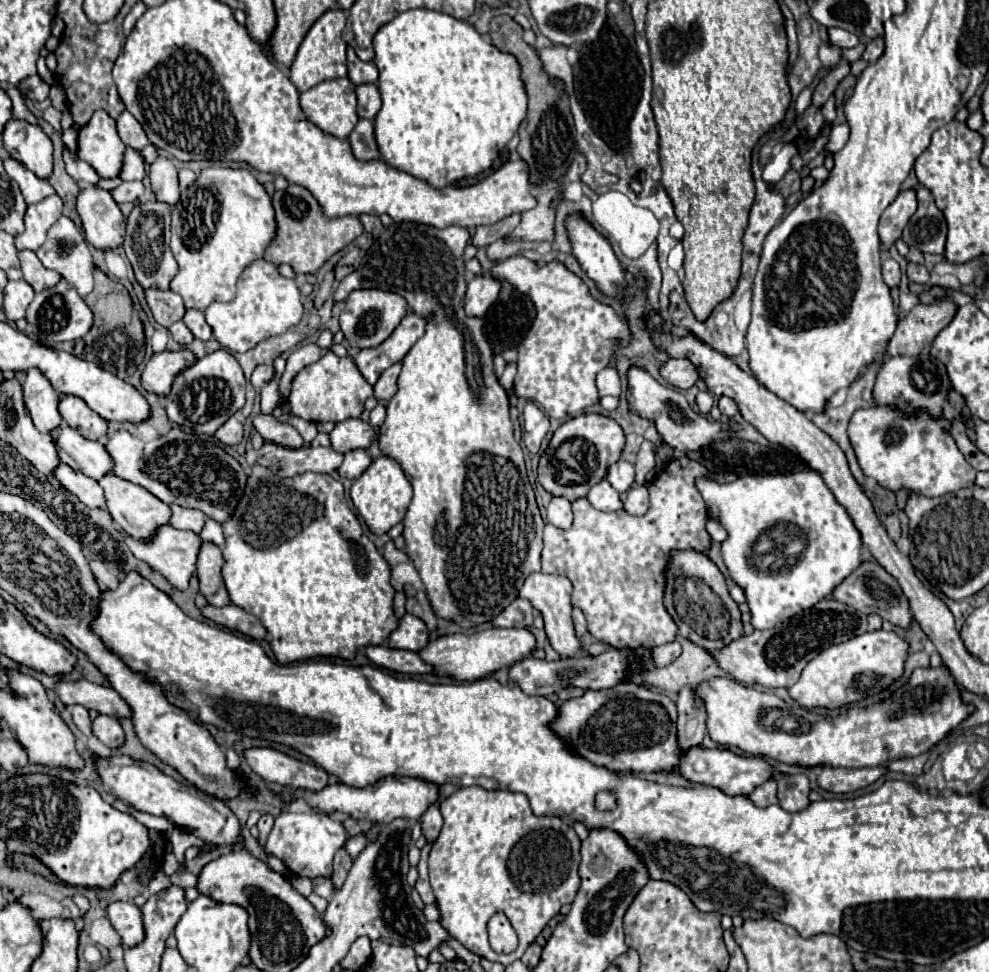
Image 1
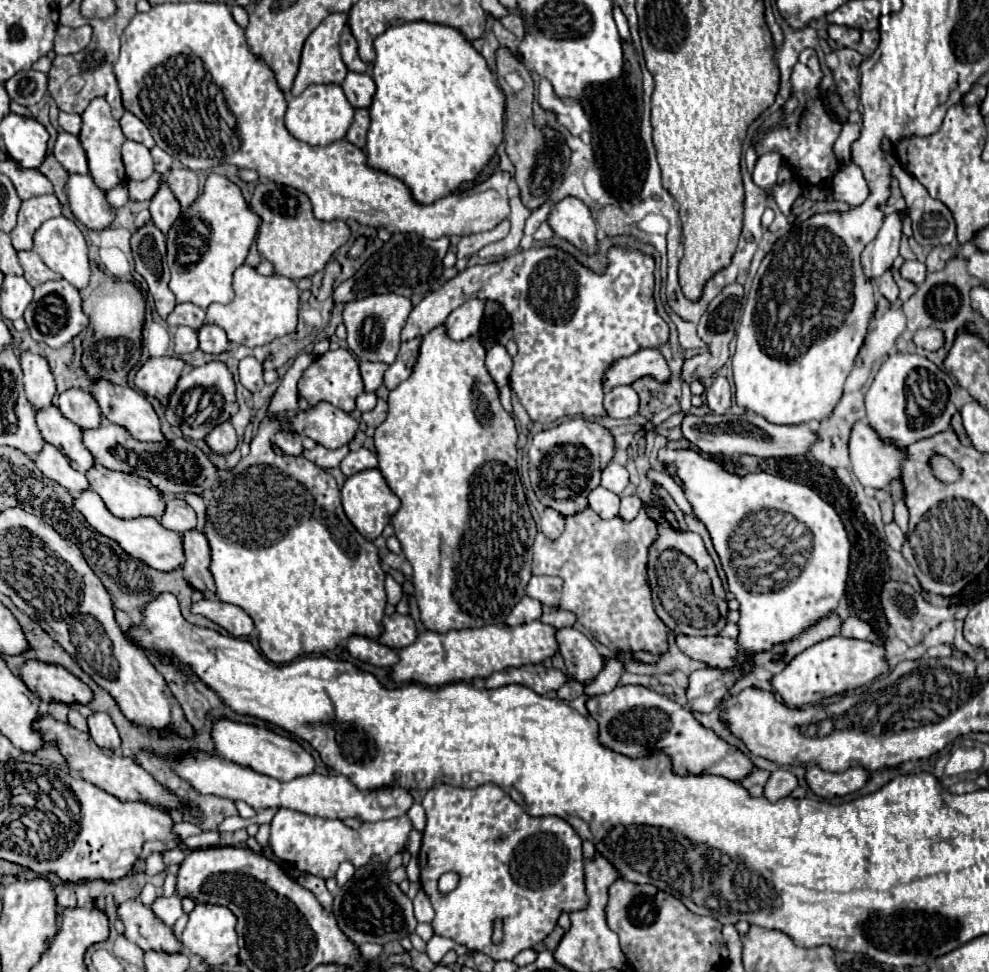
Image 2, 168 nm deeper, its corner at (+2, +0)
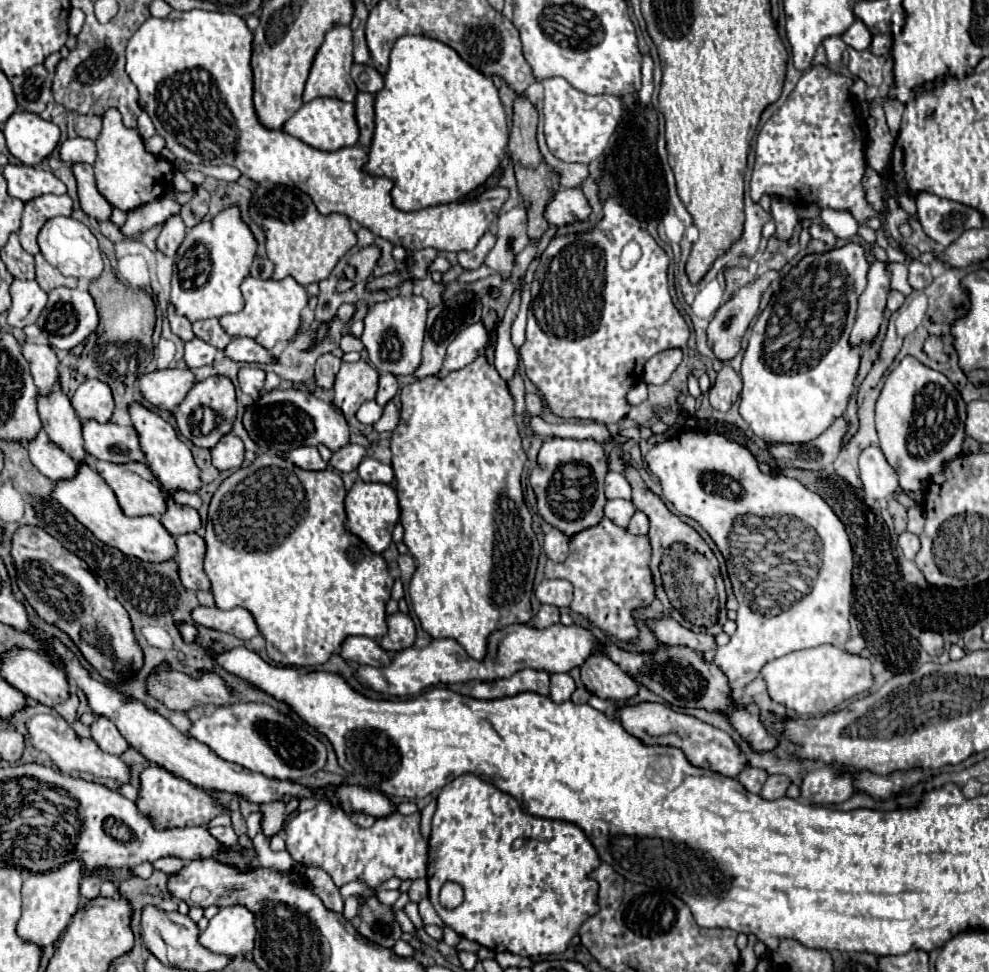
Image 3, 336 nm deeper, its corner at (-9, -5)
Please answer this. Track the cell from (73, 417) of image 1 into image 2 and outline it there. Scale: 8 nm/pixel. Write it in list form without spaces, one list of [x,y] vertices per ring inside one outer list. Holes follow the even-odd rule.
[[[72,387],[64,391],[58,399],[58,407],[64,417],[68,417],[72,423],[76,423],[80,429],[98,427],[102,421],[98,401],[92,397],[90,391]]]

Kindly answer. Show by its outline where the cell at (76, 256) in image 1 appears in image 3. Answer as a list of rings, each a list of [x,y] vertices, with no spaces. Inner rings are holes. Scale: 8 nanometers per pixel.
[[[65,216],[49,220],[39,232],[39,248],[41,254],[47,258],[47,262],[55,266],[63,276],[73,276],[81,282],[93,282],[103,272],[103,258],[101,258],[97,238],[79,220],[65,218]]]

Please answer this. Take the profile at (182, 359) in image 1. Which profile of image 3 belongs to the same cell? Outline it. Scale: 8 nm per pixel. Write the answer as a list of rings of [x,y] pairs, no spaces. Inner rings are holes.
[[[165,368],[145,374],[141,380],[141,394],[157,408],[173,412],[195,384],[195,376],[189,368]]]

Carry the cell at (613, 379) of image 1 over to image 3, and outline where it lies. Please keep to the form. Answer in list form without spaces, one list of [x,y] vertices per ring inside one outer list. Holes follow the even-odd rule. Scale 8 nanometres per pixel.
[[[663,350],[659,354],[655,354],[643,370],[643,382],[645,384],[665,384],[669,382],[671,374],[675,372],[675,368],[681,362],[681,350]]]

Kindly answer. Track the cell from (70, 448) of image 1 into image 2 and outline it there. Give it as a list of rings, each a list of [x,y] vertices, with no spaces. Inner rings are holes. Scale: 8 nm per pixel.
[[[56,405],[36,411],[36,423],[44,441],[56,445],[70,459],[72,469],[86,473],[94,465],[92,453],[82,443],[82,429],[68,421]]]

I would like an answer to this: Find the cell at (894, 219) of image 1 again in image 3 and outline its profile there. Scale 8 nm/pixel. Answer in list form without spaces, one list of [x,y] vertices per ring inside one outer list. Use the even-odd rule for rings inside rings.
[[[875,260],[869,268],[869,274],[867,274],[869,284],[867,284],[867,290],[859,296],[859,318],[851,332],[851,342],[855,344],[871,342],[879,332],[885,302],[891,292],[891,286],[889,286],[891,274],[887,270],[889,264],[891,264],[889,260],[885,262]]]

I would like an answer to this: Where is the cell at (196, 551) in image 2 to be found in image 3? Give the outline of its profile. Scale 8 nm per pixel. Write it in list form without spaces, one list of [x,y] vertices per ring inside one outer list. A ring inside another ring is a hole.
[[[183,534],[177,538],[177,562],[179,562],[179,576],[183,586],[189,590],[211,590],[211,582],[203,570],[205,558],[205,540],[199,534]]]

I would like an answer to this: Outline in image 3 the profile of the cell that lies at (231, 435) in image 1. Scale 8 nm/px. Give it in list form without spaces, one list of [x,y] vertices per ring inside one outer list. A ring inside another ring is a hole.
[[[229,432],[217,442],[217,446],[211,450],[211,454],[213,454],[213,464],[219,470],[237,470],[243,464],[245,448],[243,448],[241,438]]]

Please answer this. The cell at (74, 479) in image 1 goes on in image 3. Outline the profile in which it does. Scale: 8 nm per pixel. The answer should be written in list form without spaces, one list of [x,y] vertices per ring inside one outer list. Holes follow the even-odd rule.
[[[43,430],[35,440],[27,444],[27,450],[33,466],[53,482],[71,480],[79,472],[79,466],[73,462],[73,458],[55,446]]]

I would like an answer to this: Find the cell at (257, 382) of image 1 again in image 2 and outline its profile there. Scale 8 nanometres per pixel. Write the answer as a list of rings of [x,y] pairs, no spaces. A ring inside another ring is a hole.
[[[244,357],[238,365],[238,375],[240,375],[240,383],[256,393],[264,387],[264,379],[262,379],[262,365],[254,359],[254,357]]]

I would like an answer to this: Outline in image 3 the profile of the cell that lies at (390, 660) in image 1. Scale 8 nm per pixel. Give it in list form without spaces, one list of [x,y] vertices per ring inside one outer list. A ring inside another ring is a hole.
[[[351,636],[341,646],[341,656],[357,666],[389,666],[391,656],[373,638]]]

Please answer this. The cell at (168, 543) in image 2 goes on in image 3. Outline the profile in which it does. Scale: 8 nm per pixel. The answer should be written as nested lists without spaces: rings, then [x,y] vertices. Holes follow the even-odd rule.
[[[81,464],[79,474],[73,480],[57,482],[53,498],[63,508],[67,508],[79,522],[83,522],[83,526],[87,526],[101,542],[121,550],[127,556],[135,556],[143,562],[167,562],[177,556],[175,538],[165,530],[161,520],[155,516],[139,516],[139,518],[125,516],[117,504],[113,490],[89,464]]]

